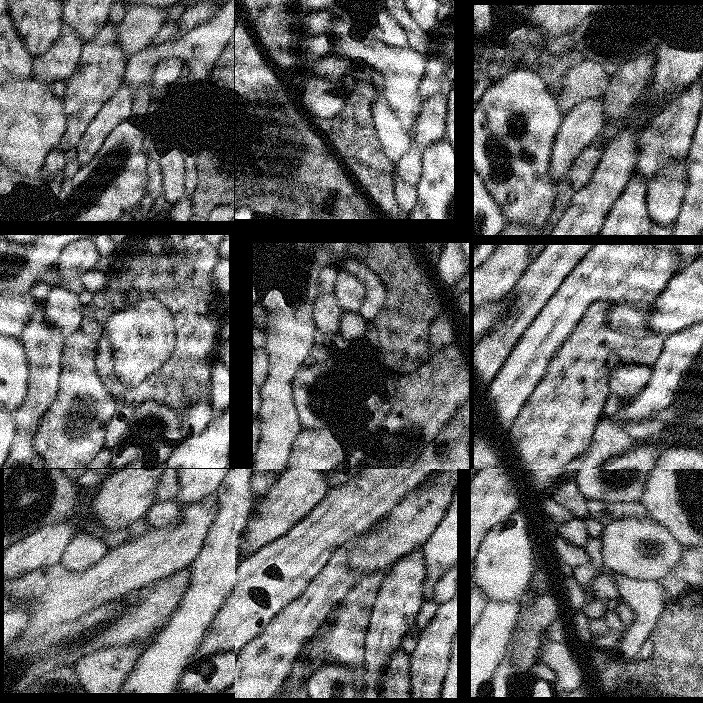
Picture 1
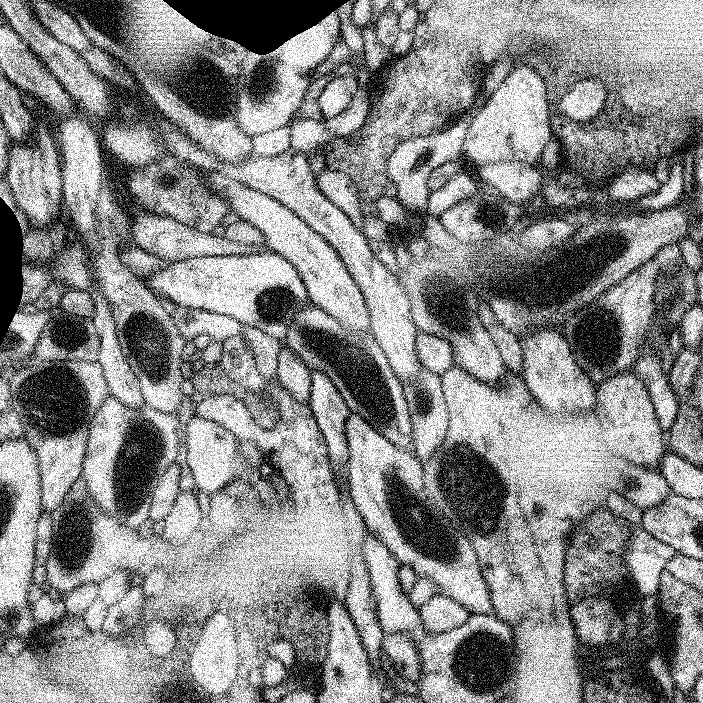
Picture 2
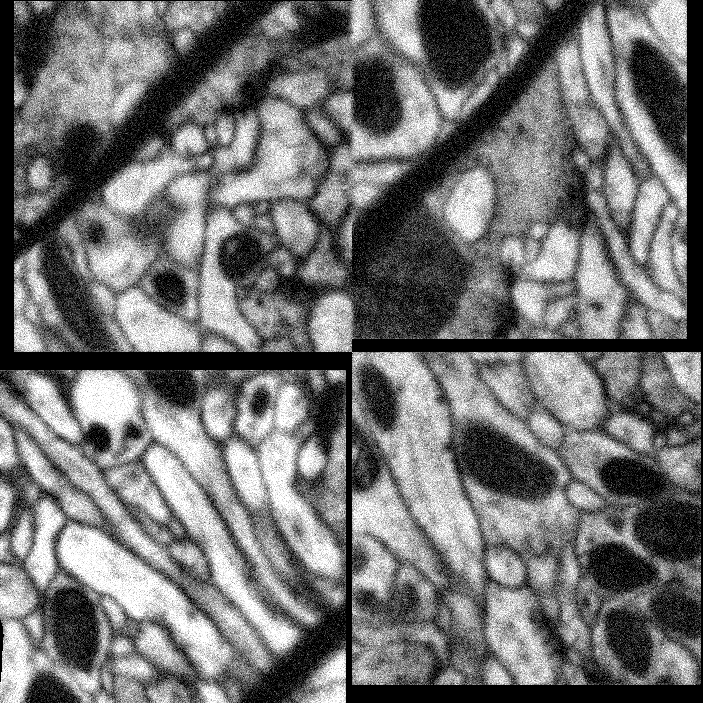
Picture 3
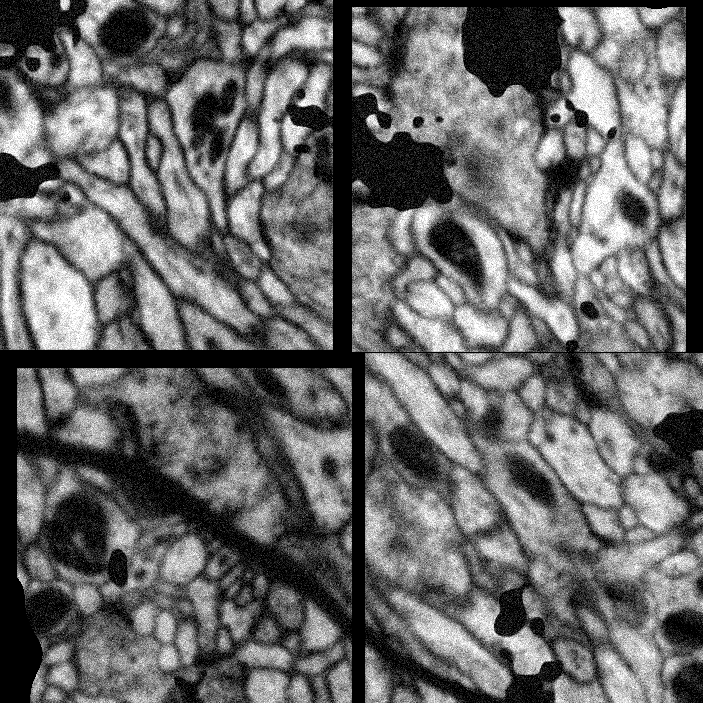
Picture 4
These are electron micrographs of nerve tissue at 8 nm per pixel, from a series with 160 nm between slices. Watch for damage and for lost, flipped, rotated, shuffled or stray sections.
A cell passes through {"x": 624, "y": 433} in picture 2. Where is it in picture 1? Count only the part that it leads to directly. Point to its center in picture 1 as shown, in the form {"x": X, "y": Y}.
{"x": 123, "y": 499}

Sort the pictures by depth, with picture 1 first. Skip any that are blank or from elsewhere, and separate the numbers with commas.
1, 4, 3, 2

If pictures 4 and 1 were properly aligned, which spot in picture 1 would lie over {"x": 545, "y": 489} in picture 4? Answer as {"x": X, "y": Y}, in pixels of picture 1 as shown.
{"x": 285, "y": 466}

